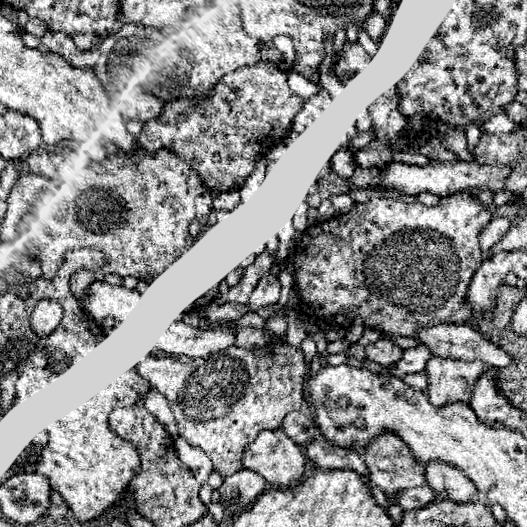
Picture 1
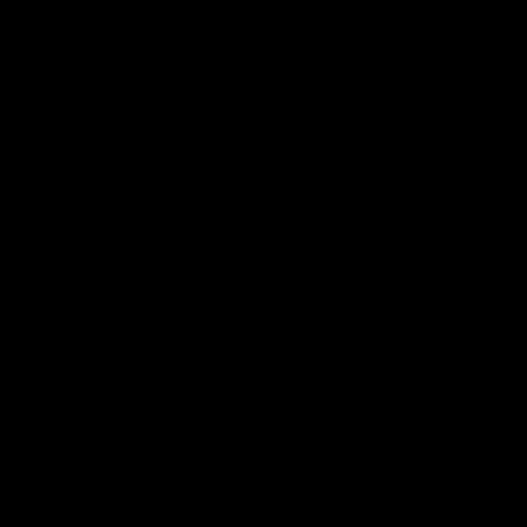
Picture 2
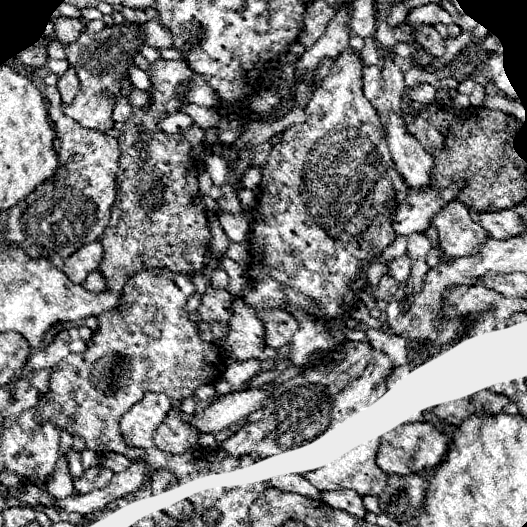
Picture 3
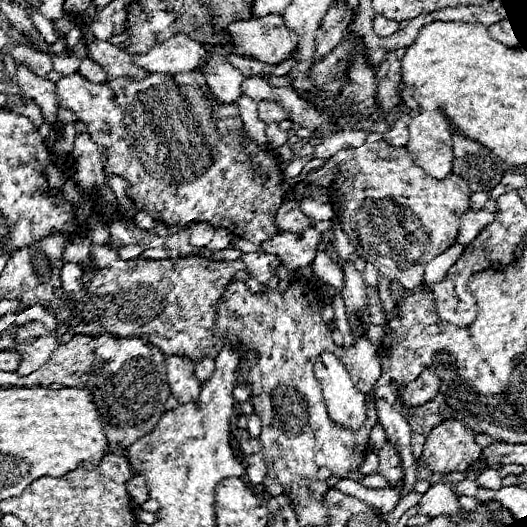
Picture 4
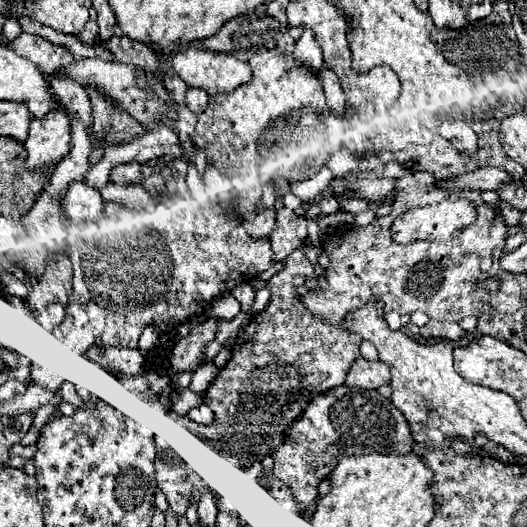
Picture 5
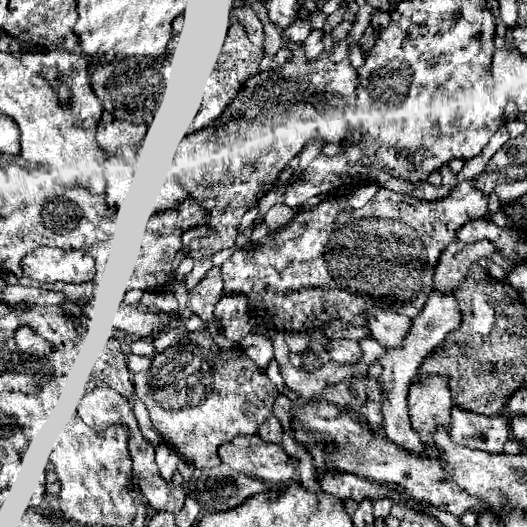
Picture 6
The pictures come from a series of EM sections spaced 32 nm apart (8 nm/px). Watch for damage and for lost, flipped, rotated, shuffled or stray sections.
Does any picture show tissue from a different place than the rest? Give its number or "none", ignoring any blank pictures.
none

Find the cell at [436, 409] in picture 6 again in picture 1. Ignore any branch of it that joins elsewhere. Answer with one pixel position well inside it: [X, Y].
[451, 379]

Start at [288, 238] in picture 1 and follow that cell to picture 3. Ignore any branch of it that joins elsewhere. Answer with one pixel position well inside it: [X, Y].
[220, 242]

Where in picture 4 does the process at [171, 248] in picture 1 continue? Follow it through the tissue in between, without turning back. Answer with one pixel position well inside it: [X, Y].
[300, 446]

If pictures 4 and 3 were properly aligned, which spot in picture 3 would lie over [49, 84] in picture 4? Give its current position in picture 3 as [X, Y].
[347, 38]

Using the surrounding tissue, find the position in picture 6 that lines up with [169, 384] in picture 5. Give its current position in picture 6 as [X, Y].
[351, 150]

